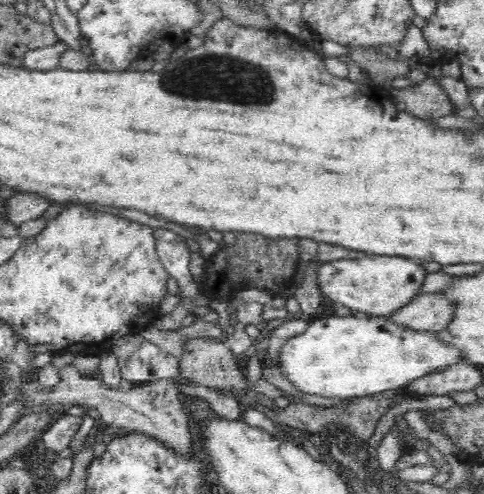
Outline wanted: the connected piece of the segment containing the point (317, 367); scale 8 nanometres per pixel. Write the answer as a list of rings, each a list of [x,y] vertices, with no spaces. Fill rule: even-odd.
[[[352,313],[348,316],[331,315],[312,322],[304,334],[290,339],[281,352],[281,369],[287,378],[303,393],[331,398],[348,399],[352,396],[372,396],[394,391],[418,379],[444,372],[453,364],[466,360],[461,348],[438,338],[437,329],[410,328],[400,321]]]

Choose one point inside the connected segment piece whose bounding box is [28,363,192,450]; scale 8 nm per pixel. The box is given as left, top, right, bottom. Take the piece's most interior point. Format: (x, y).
(154, 408)

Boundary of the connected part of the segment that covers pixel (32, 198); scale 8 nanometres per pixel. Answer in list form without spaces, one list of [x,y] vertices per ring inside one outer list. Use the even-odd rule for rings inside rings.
[[[18,192],[16,196],[10,198],[9,218],[22,225],[23,222],[38,218],[52,206],[52,200],[44,198],[42,194],[36,192]]]

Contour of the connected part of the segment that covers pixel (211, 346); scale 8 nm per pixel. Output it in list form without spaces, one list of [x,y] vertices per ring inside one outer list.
[[[199,337],[184,345],[182,356],[178,360],[178,374],[176,378],[183,386],[195,388],[197,386],[242,391],[246,382],[245,377],[236,366],[235,354],[228,345],[213,338]]]

